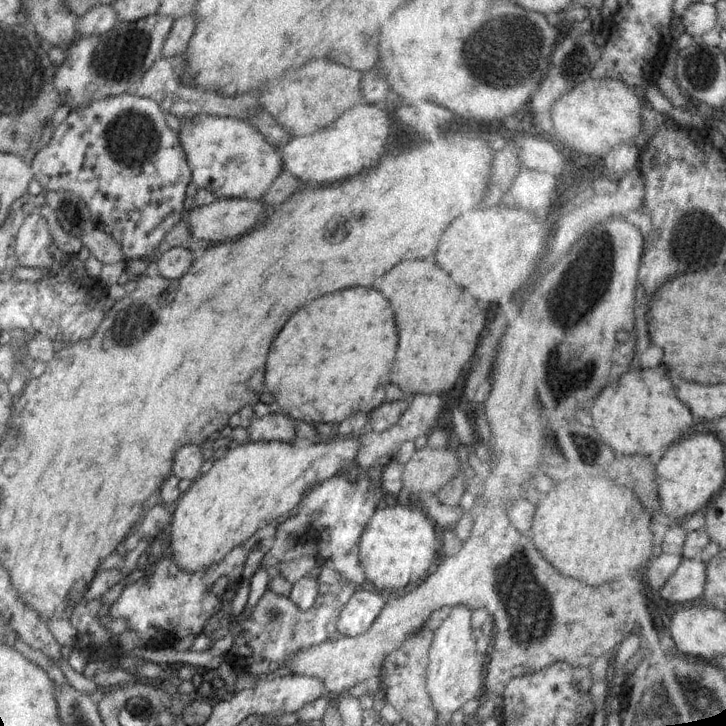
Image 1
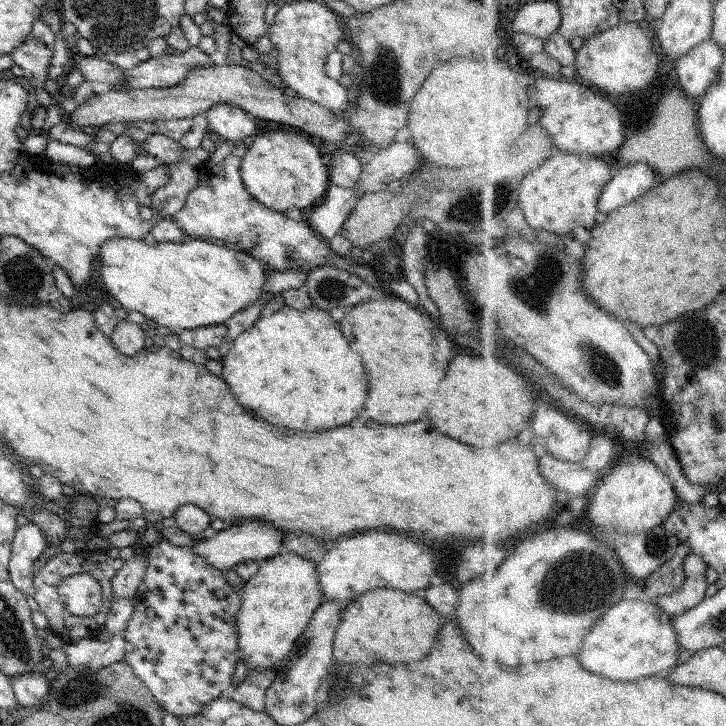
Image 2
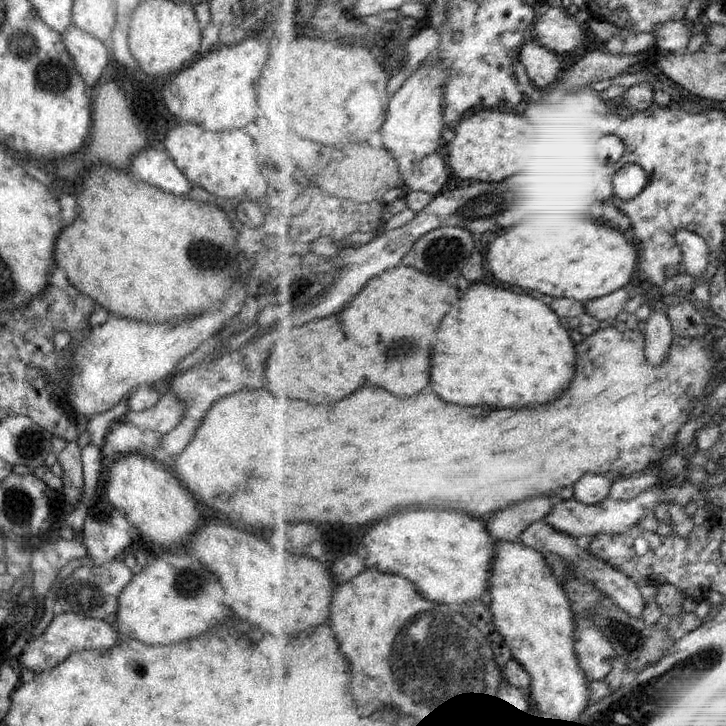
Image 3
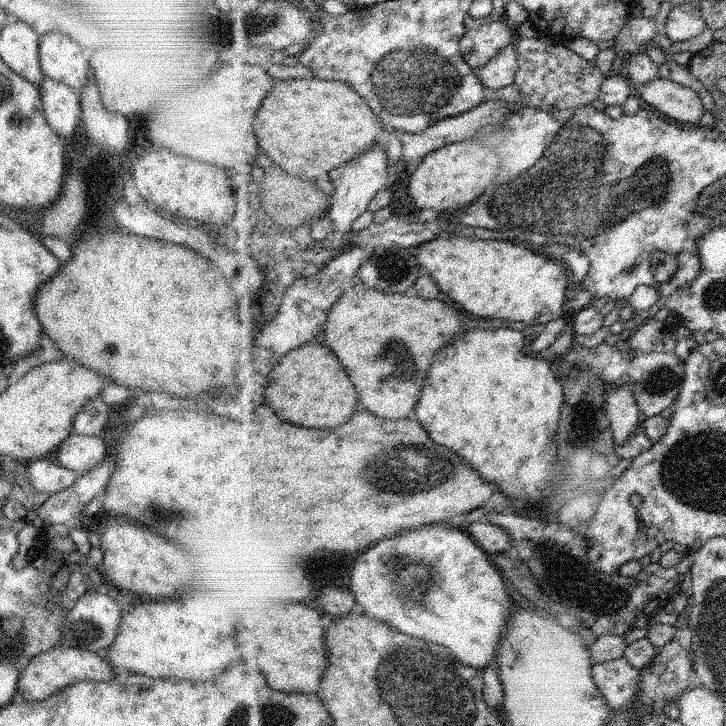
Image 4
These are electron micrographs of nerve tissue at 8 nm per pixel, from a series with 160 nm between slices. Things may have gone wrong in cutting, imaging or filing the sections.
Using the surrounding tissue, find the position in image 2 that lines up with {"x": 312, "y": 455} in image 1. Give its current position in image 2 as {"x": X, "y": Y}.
{"x": 249, "y": 285}

